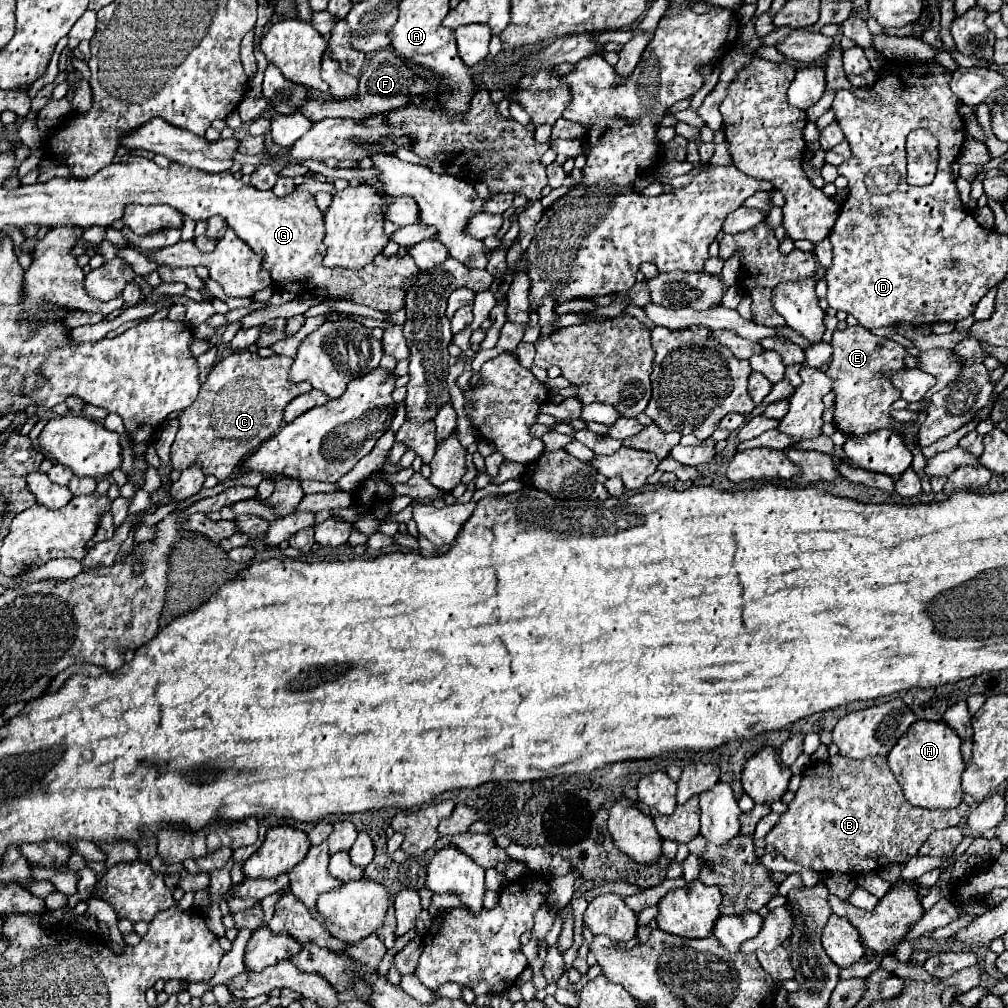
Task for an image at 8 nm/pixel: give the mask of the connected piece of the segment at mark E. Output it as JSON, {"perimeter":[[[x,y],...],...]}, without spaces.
{"perimeter":[[[848,326],[846,330],[836,330],[832,336],[832,362],[828,368],[828,376],[832,380],[834,398],[834,424],[840,432],[848,436],[862,436],[868,432],[876,432],[880,428],[888,428],[896,434],[902,434],[902,424],[890,418],[892,402],[896,402],[898,390],[886,380],[886,372],[894,372],[904,368],[904,346],[896,344],[894,340],[886,340],[874,336],[864,326]]]}

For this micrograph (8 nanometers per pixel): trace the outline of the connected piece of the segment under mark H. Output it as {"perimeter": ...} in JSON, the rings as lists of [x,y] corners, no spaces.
{"perimeter":[[[914,722],[908,732],[898,740],[898,744],[888,754],[888,764],[894,778],[904,788],[904,796],[912,806],[938,810],[956,808],[962,800],[962,772],[964,760],[960,752],[962,740],[958,734],[942,722]]]}

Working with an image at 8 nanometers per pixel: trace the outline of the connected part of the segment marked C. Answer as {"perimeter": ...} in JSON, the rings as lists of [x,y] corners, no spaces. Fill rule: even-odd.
{"perimeter":[[[236,352],[226,356],[222,362],[218,362],[210,374],[208,380],[200,386],[200,394],[194,400],[192,406],[188,406],[180,414],[180,430],[176,434],[176,440],[172,444],[172,468],[174,470],[186,470],[192,464],[200,464],[202,472],[208,476],[216,476],[218,482],[224,482],[234,468],[242,462],[242,458],[250,456],[262,442],[272,438],[280,426],[282,426],[282,412],[290,400],[294,400],[300,394],[310,392],[310,384],[290,384],[288,382],[288,372],[290,372],[292,358],[286,356],[270,356],[270,358],[260,358],[254,352]]]}

